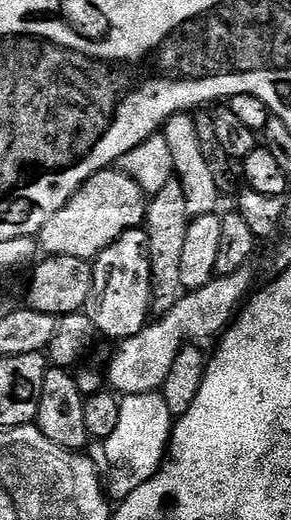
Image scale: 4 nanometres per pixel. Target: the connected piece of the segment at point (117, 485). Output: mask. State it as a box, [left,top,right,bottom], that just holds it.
[102,392,173,502]

